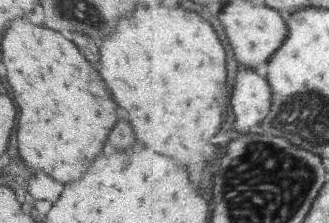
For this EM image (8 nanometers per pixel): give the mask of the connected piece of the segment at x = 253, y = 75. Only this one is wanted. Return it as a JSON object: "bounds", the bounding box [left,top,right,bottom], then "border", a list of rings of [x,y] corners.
{"bounds":[233,67,273,133],"border":[[[243,67],[235,87],[233,107],[237,113],[237,129],[251,133],[255,125],[261,125],[273,107],[273,89],[268,78],[261,77],[254,68]]]}

